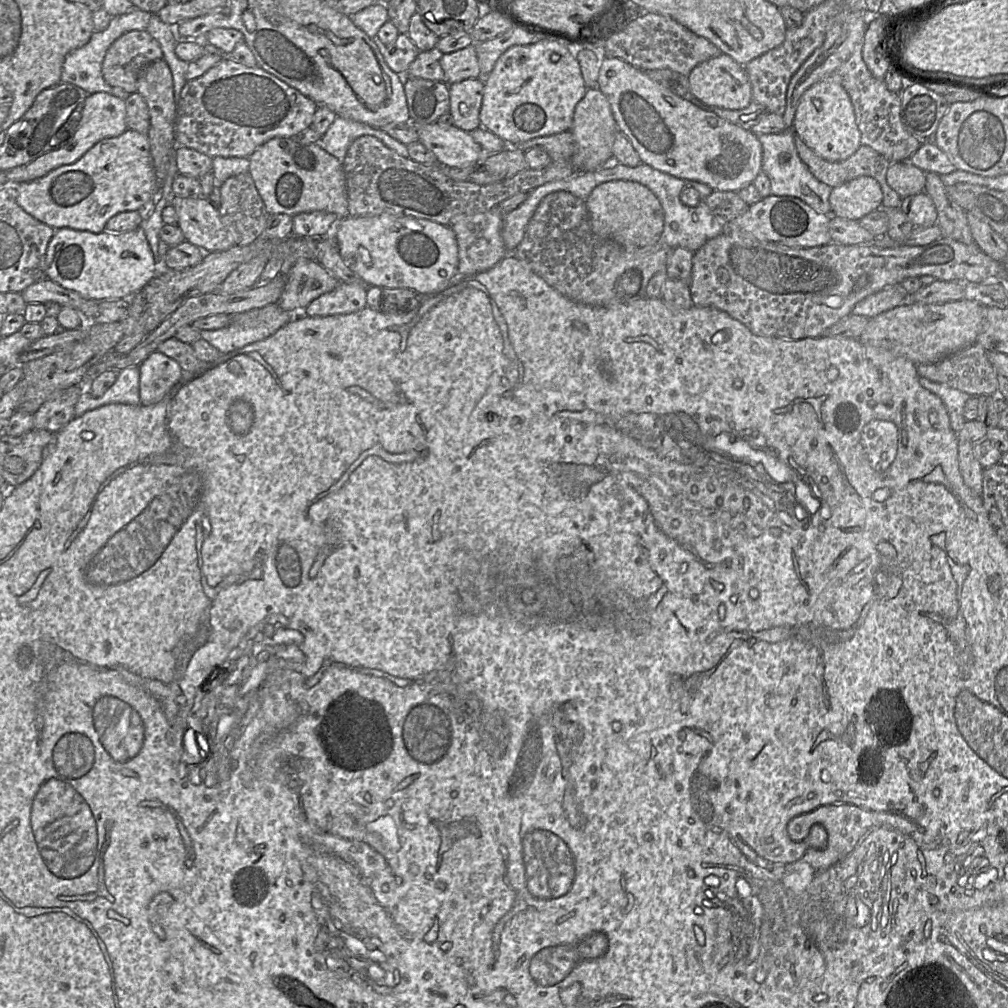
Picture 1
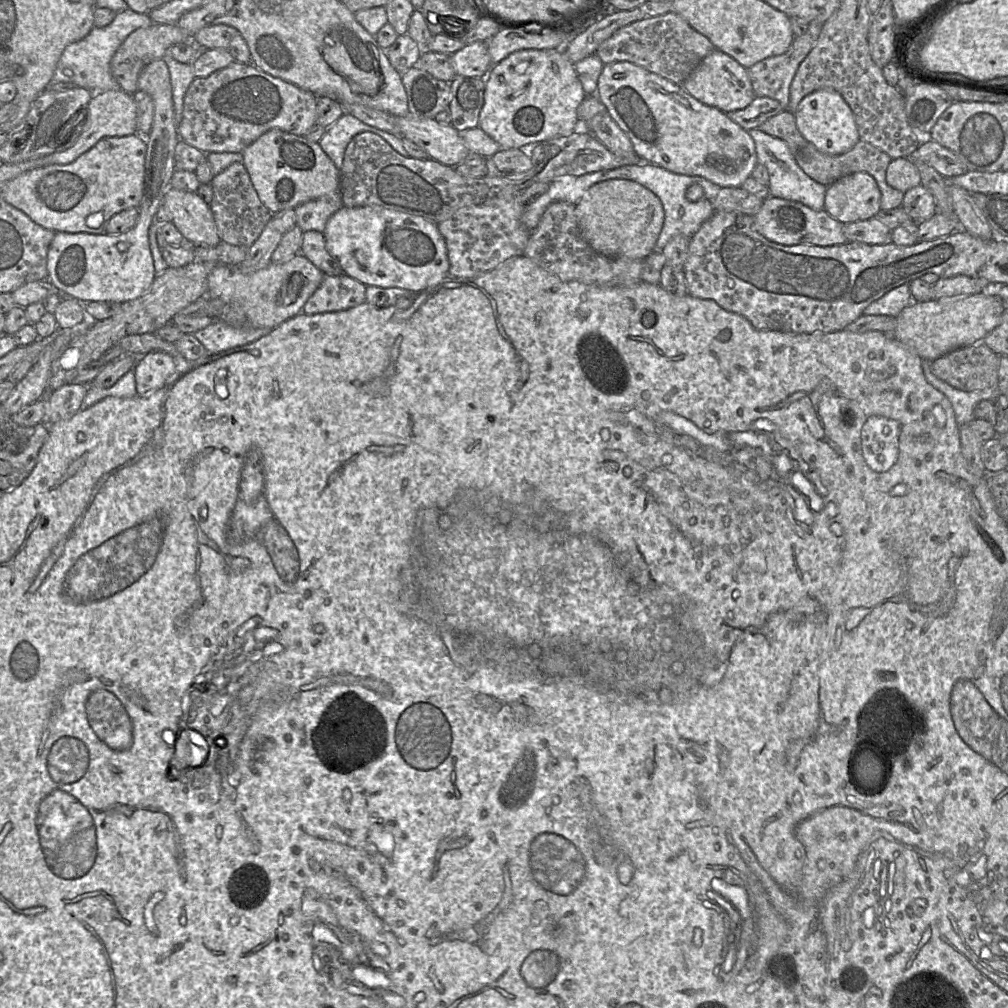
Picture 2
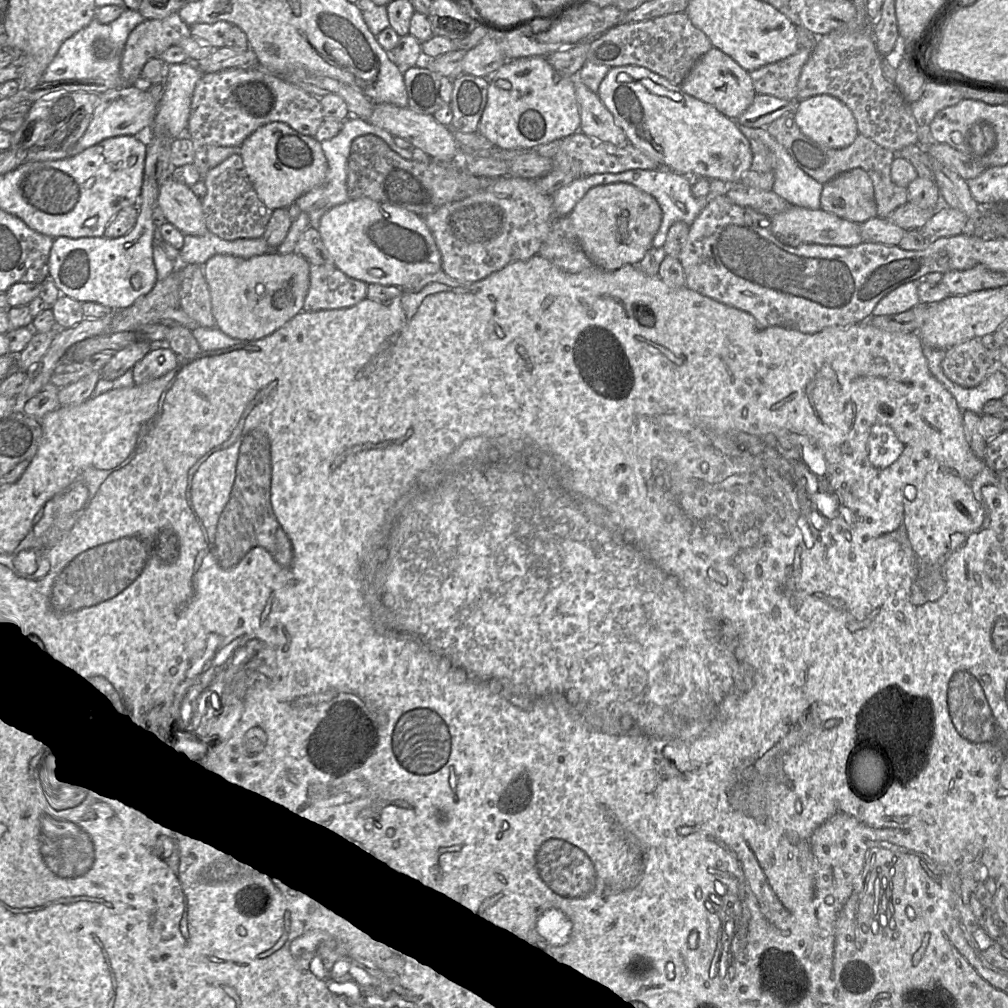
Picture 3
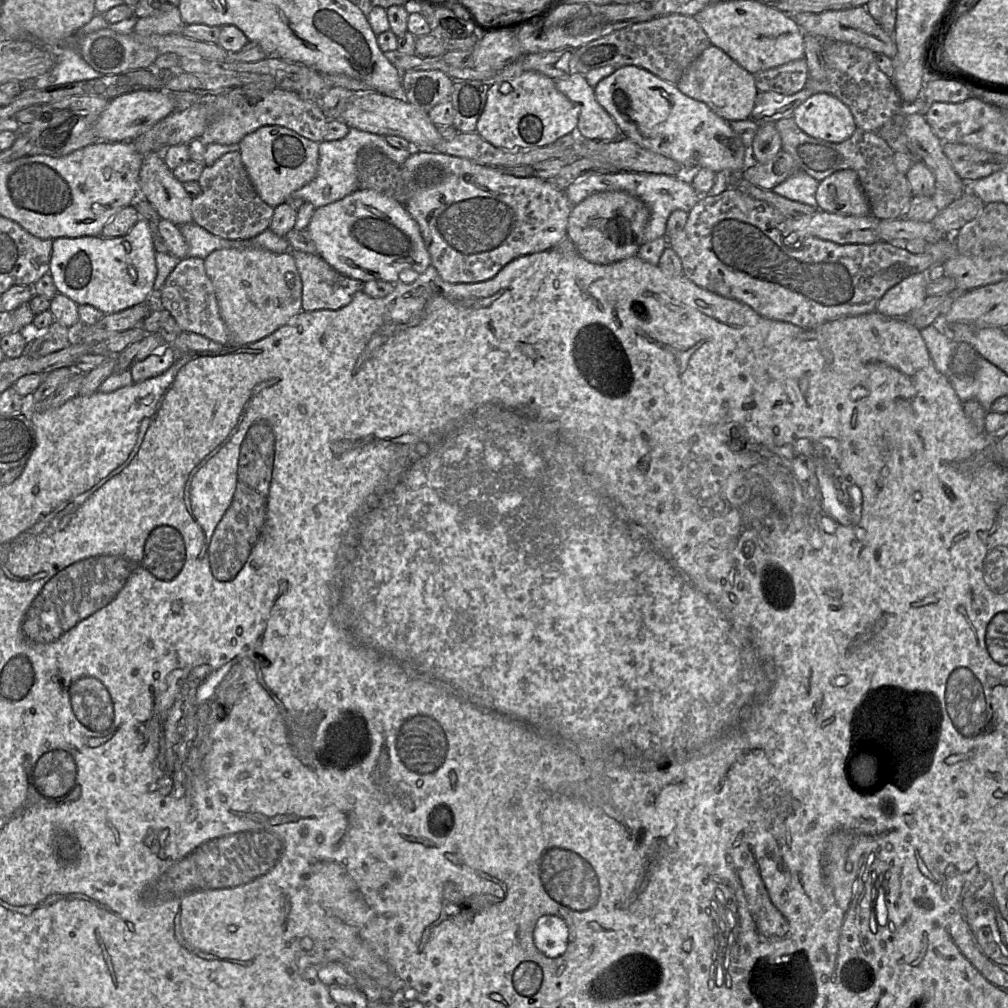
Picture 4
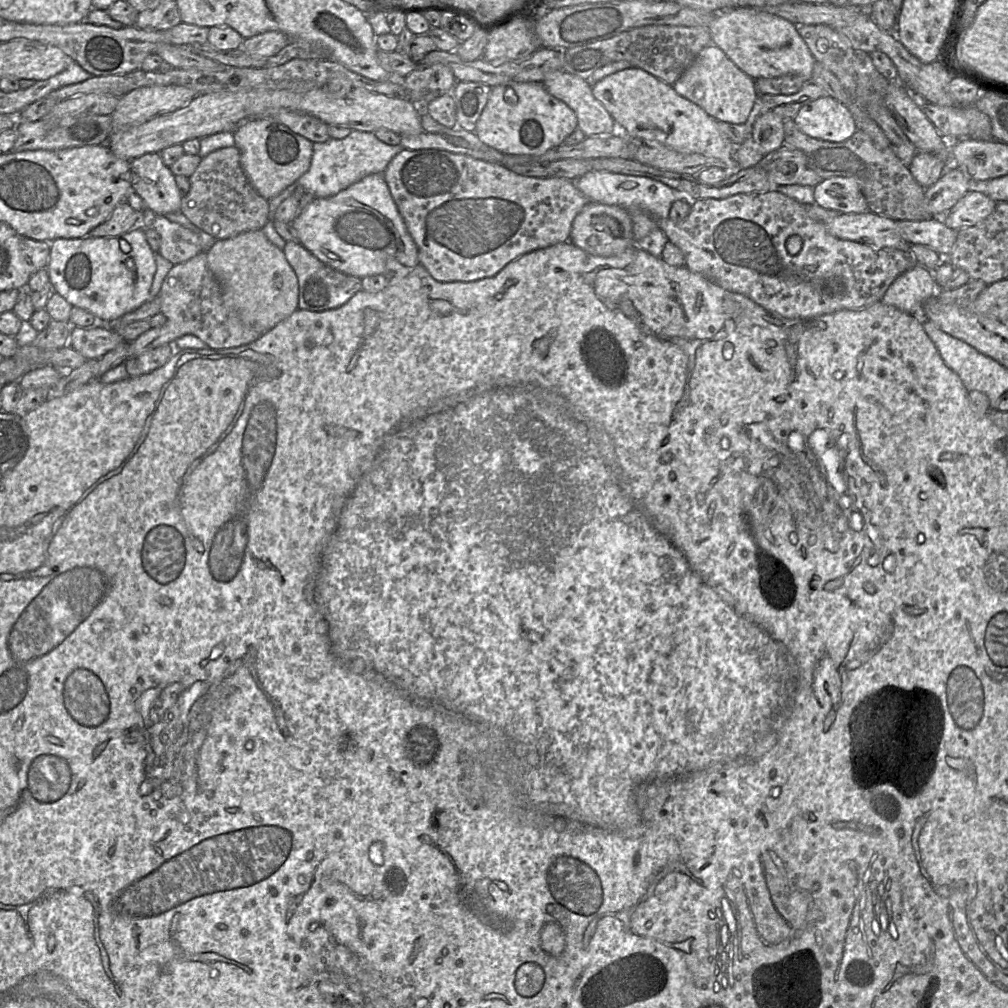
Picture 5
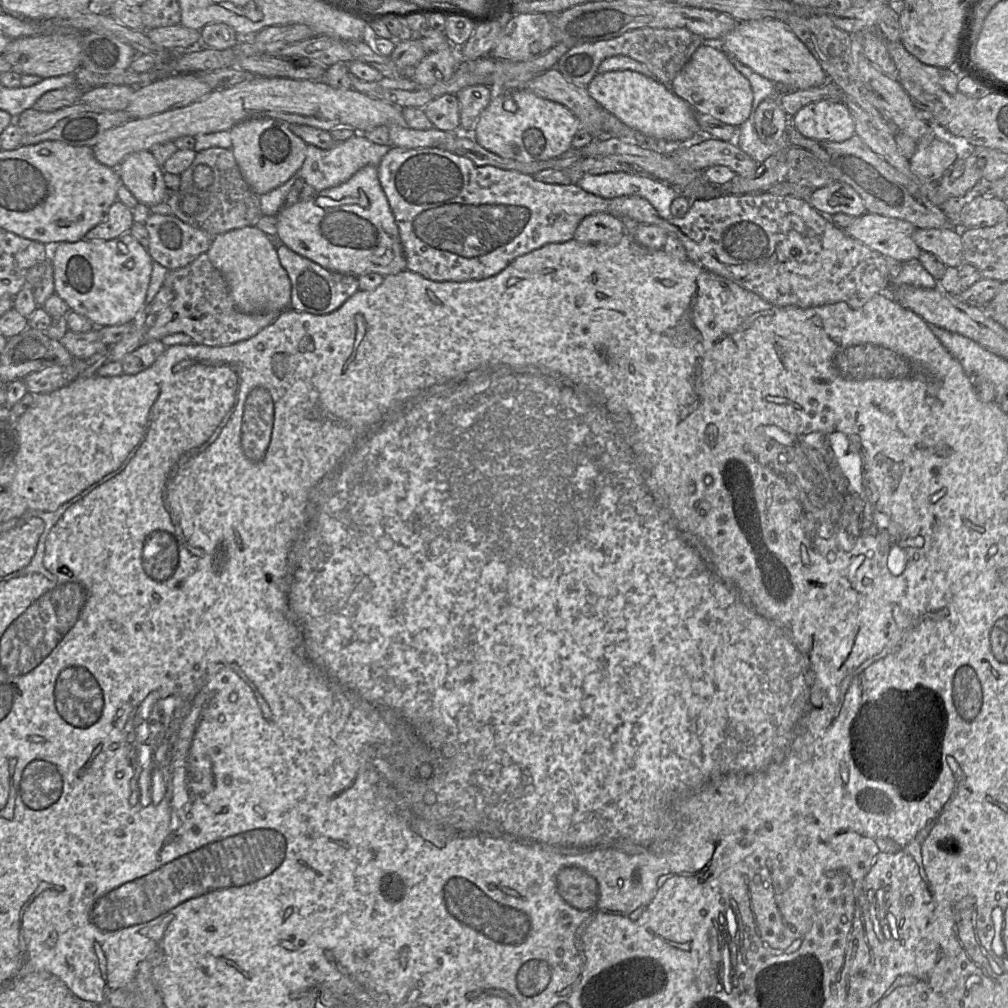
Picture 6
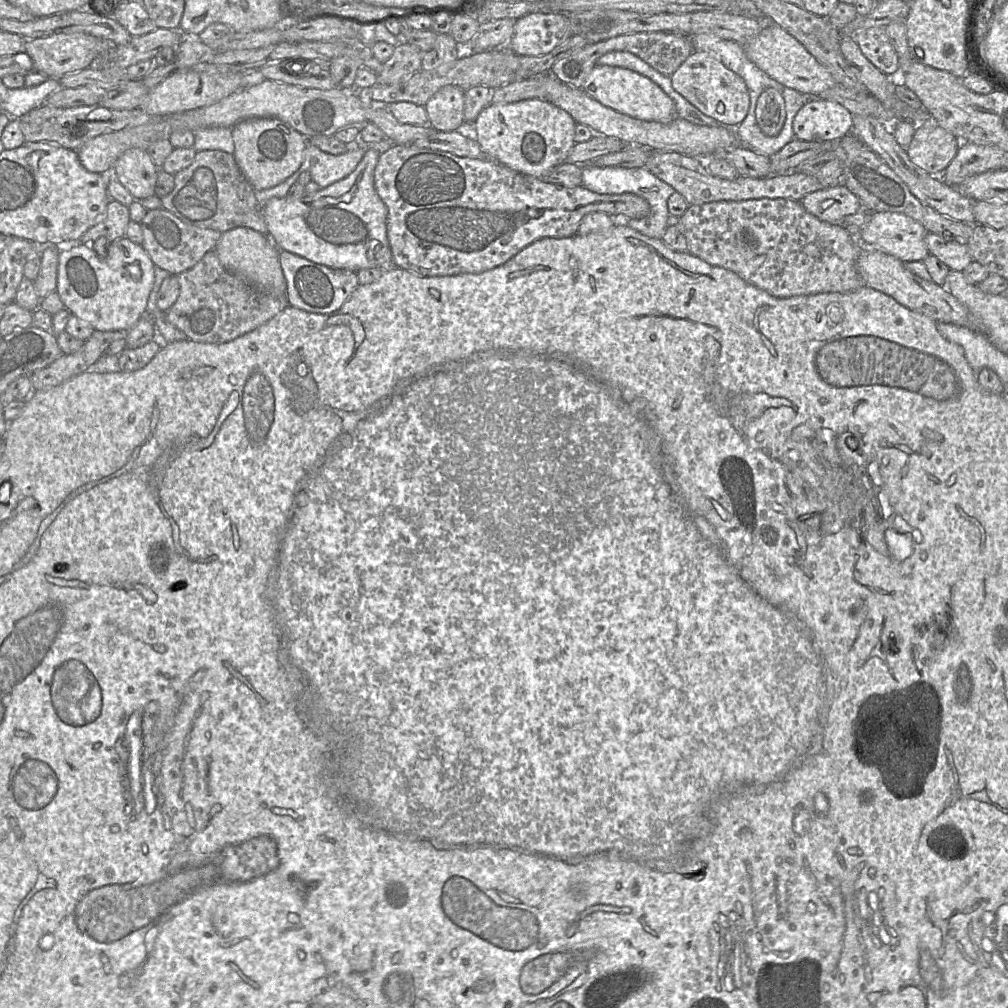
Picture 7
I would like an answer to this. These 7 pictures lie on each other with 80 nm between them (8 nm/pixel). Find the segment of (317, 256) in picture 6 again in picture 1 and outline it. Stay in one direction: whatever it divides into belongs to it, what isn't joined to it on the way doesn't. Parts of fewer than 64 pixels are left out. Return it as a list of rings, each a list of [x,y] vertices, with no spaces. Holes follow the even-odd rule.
[[[388,213],[339,219],[332,231],[346,265],[368,287],[409,288],[420,296],[446,289],[458,277],[458,245],[450,226]]]

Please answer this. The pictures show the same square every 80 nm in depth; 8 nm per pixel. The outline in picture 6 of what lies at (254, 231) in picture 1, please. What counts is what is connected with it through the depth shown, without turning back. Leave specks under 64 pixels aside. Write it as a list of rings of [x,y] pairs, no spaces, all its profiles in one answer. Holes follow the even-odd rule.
[[[207,148],[196,153],[190,167],[180,174],[180,179],[179,189],[169,192],[166,202],[172,215],[211,236],[256,226],[263,215],[259,196],[243,178],[231,149]]]

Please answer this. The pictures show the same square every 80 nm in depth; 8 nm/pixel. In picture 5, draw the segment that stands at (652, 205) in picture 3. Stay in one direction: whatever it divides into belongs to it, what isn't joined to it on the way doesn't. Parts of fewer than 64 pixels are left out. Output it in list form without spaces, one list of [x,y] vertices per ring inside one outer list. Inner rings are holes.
[[[589,201],[572,222],[569,241],[594,256],[609,257],[637,245],[633,238],[632,220],[626,210],[616,205]]]

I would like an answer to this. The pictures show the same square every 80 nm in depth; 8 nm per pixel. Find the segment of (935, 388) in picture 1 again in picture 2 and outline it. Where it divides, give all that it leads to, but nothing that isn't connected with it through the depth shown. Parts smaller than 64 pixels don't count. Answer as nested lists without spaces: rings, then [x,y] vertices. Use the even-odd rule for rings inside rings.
[[[922,359],[924,376],[934,388],[949,399],[959,427],[968,424],[974,419],[973,410],[979,401],[986,399],[996,400],[1001,395],[998,386],[972,392],[956,389],[931,372],[930,365],[932,361]]]

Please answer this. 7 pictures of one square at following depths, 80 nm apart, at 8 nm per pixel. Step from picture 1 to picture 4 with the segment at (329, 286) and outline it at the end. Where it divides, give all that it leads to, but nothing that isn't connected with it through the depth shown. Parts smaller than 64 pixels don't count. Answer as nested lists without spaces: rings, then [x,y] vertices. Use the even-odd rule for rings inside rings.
[[[261,248],[219,249],[204,259],[231,346],[259,341],[302,311],[302,280],[292,251],[276,254]]]

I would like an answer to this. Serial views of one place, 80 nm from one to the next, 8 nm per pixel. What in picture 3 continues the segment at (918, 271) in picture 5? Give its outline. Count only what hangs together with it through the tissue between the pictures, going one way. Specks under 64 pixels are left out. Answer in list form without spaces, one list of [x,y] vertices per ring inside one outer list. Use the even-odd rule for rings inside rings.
[[[919,279],[905,283],[889,292],[876,304],[872,316],[900,314],[917,306],[920,302],[918,286],[921,281]]]

